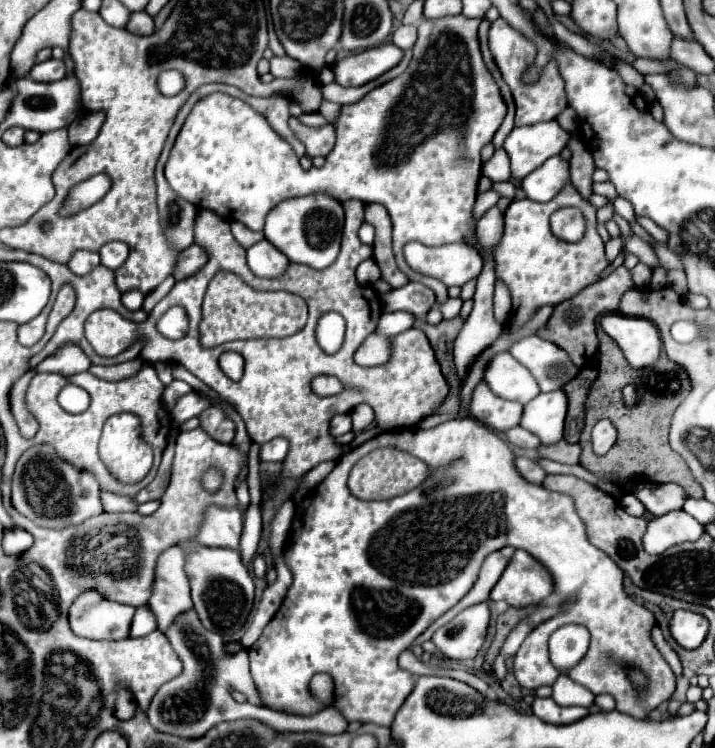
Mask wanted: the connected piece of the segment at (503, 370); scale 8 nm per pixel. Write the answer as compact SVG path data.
M500 352L488 362L484 370L484 380L490 390L504 400L516 400L520 404L526 404L536 394L540 394L540 388L530 370L524 368L508 352Z

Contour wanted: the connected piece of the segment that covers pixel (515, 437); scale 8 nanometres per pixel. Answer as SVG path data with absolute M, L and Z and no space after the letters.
M514 426L514 428L506 430L506 438L508 438L508 442L512 442L512 444L516 444L520 448L536 448L538 442L540 442L538 436L524 430L522 426Z

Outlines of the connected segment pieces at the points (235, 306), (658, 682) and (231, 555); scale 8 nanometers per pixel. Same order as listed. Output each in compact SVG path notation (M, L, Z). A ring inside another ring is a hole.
M218 272L204 296L200 342L206 348L214 348L230 340L286 338L302 330L306 326L306 318L308 306L302 296L290 292L258 292L232 272Z
M474 418L448 420L426 430L404 428L382 432L348 450L324 482L298 502L284 554L284 562L294 574L294 582L278 614L250 648L250 670L262 700L270 708L296 716L316 714L324 706L310 698L308 682L316 672L326 672L334 678L336 700L332 706L336 706L348 722L360 720L390 726L396 710L414 688L414 676L398 668L398 654L472 588L484 558L496 550L496 540L502 542L500 546L523 548L534 560L546 566L552 576L554 594L562 598L562 612L536 626L514 656L514 676L522 688L536 690L556 682L558 670L548 658L548 638L564 624L582 624L590 630L592 642L588 654L574 666L574 670L570 670L574 682L582 684L592 694L612 694L616 698L616 710L638 720L648 718L652 710L670 700L676 690L676 676L652 642L656 616L644 606L638 606L624 592L622 568L614 564L608 554L588 542L572 498L526 482L514 468L514 454L508 444ZM382 446L394 446L424 460L434 468L432 478L398 498L382 502L356 498L346 484L352 464ZM626 666L634 666L646 676L644 688L638 688L630 680Z
M184 540L178 546L186 550L186 574L192 588L194 610L198 612L200 622L206 630L220 636L234 634L246 622L254 602L254 580L248 568L242 564L240 554L236 550L208 548L196 544L194 540Z

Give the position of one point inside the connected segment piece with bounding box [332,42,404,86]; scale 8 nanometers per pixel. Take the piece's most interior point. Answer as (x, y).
(358, 69)

